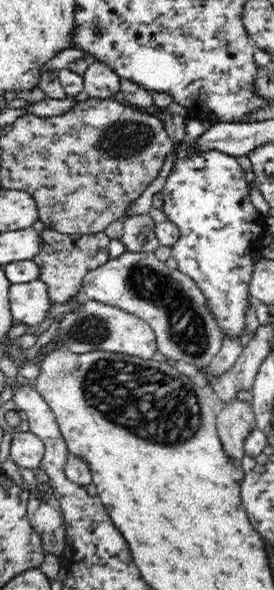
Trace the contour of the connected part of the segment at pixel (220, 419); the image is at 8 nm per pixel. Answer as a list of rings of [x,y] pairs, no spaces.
[[[238,400],[230,402],[216,418],[216,428],[225,457],[231,461],[241,461],[245,456],[246,438],[256,429],[256,419],[251,403]]]

